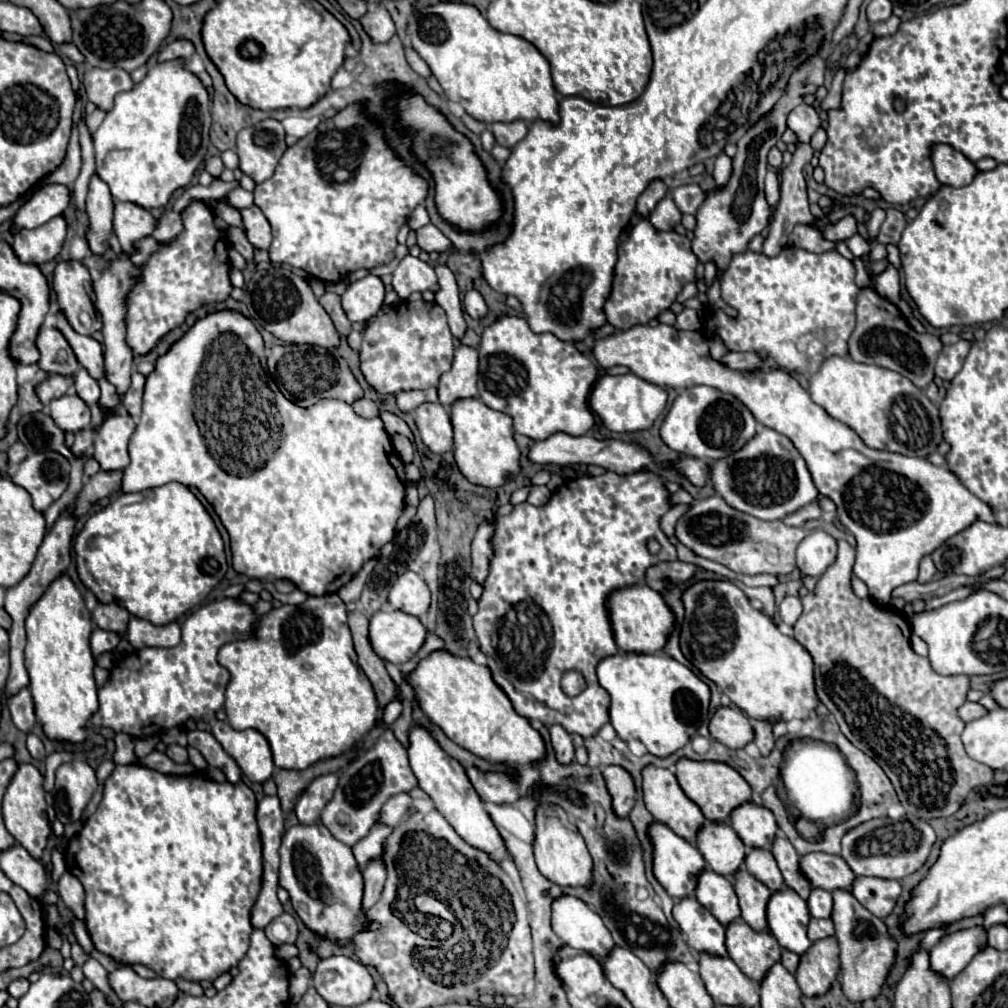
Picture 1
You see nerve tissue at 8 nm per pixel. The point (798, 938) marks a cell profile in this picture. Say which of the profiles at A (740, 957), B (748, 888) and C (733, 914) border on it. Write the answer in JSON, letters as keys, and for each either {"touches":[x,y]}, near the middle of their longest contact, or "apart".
{"A":{"touches":[776,939]},"B":{"touches":[766,912]},"C":"apart"}

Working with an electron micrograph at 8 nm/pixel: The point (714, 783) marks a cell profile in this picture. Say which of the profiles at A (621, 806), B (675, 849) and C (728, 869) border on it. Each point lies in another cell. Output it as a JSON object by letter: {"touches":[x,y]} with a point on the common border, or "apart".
{"A":"apart","B":"apart","C":{"touches":[717,821]}}

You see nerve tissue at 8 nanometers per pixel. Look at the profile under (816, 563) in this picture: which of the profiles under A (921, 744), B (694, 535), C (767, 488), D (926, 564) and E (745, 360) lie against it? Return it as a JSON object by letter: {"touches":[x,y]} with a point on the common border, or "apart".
{"A":{"touches":[832,562]},"B":{"touches":[795,551]},"C":"apart","D":"apart","E":"apart"}

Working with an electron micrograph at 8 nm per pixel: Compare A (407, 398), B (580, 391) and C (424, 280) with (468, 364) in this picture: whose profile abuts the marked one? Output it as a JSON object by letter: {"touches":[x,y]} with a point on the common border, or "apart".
{"A":{"touches":[437,394]},"B":{"touches":[478,371]},"C":"apart"}

